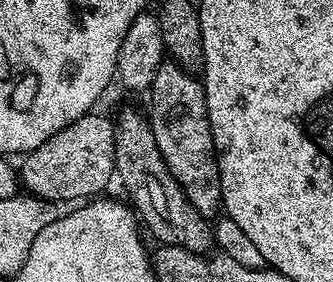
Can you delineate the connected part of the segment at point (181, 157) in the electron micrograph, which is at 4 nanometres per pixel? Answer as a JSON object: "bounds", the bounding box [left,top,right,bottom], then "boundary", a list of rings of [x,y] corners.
{"bounds":[149,63,223,219],"boundary":[[[175,63],[164,64],[157,71],[153,79],[149,96],[151,96],[151,113],[149,120],[153,139],[157,139],[157,147],[181,191],[185,193],[185,199],[197,207],[197,211],[203,217],[215,219],[220,216],[223,209],[223,196],[221,195],[221,175],[219,174],[219,160],[215,157],[215,144],[213,143],[213,131],[209,127],[209,111],[207,110],[207,97],[203,94],[203,82],[194,72],[186,68],[180,68]]]}

